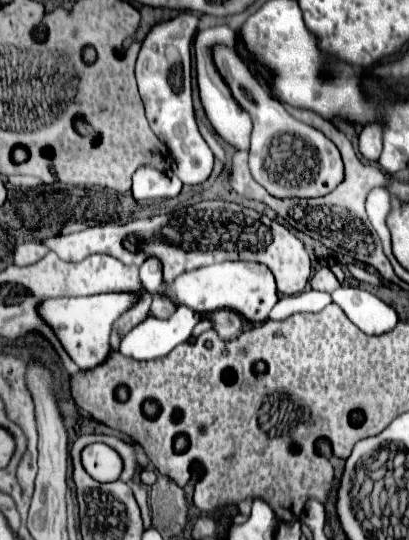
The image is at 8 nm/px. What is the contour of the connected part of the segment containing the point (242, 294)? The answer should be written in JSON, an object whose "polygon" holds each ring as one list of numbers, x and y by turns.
{"polygon":[[148,258,140,266,140,282,142,288,154,298,166,298,174,300,178,306,186,306,198,314,202,312,214,312,214,310,234,310,240,316,244,316,248,322,262,324,268,320,270,310,278,302,278,292,276,292,276,282,272,272,256,262,220,262,220,264,210,264,202,266,198,270,182,272,180,278,174,282,164,282,162,278,162,264,156,258]]}

